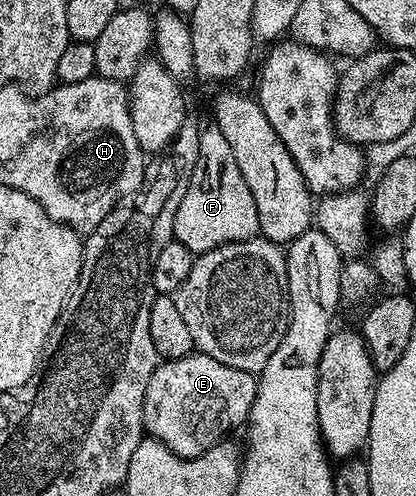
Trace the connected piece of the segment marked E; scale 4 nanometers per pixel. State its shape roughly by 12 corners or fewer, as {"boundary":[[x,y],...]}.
{"boundary":[[159,362],[142,425],[195,459],[249,420],[255,372]]}

